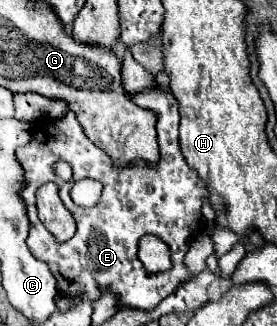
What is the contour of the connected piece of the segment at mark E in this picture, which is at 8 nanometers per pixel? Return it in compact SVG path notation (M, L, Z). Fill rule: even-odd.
M157 74L157 82L159 90L143 90L131 96L135 104L151 108L157 114L161 160L155 166L133 166L125 170L115 168L111 164L111 158L87 140L83 128L79 128L79 122L75 120L75 116L71 116L71 112L65 112L65 116L61 118L35 122L33 140L27 146L17 148L19 162L23 164L29 178L25 204L31 220L31 232L27 244L35 256L47 262L49 270L55 276L61 274L69 282L59 286L61 294L95 300L99 288L111 288L115 294L119 294L121 306L152 310L180 284L191 278L184 264L184 256L189 248L189 240L200 230L201 206L207 202L209 192L199 174L185 162L181 154L179 110L175 98L171 96L171 90L167 88L167 76ZM57 160L67 160L73 164L73 178L69 182L53 174L51 164ZM83 178L93 178L103 184L101 198L91 208L73 206L73 200L69 196L73 182ZM45 182L55 182L59 186L59 196L77 222L77 232L67 242L57 242L55 236L49 234L37 218L35 192ZM195 226L199 226L199 229L196 230ZM145 234L161 236L161 240L171 248L171 270L157 274L149 274L143 270L143 264L137 258L137 248L141 236Z

